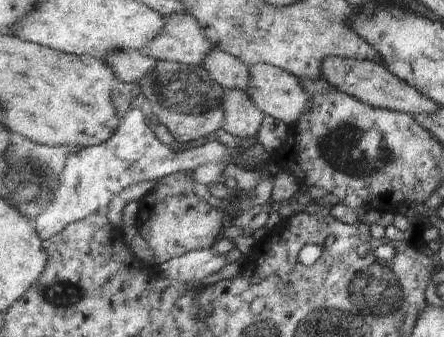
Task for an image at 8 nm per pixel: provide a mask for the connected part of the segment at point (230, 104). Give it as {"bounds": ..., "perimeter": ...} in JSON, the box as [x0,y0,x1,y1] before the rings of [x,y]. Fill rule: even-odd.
{"bounds":[222,89,265,138],"perimeter":[[[239,89],[224,90],[222,96],[224,123],[222,128],[237,138],[255,137],[265,113],[262,113],[251,100],[251,97]]]}

